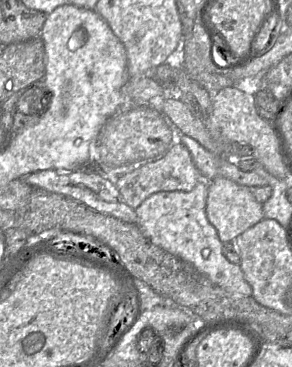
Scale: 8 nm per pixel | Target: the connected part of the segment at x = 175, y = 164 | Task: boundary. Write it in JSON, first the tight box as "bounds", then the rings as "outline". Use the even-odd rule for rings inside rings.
{"bounds":[116,142,201,208],"outline":[[[180,142],[173,145],[162,158],[146,163],[117,179],[116,187],[124,201],[131,208],[138,208],[141,203],[160,191],[191,191],[200,181],[201,175],[196,168],[189,150]]]}

